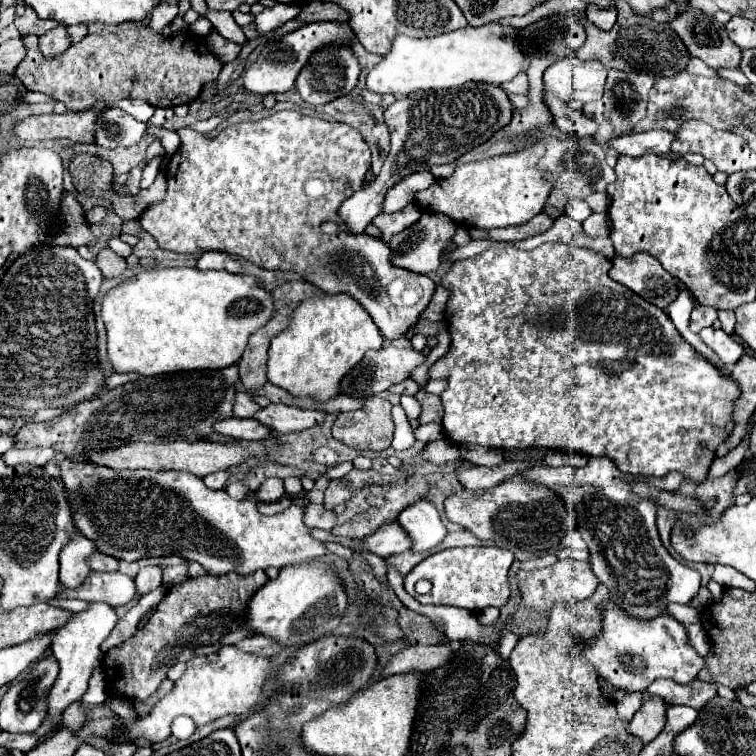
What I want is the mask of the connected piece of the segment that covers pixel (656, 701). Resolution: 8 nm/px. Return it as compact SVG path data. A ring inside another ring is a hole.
M648 695L642 703L640 711L636 711L634 719L628 723L628 731L642 739L642 743L650 743L664 729L666 719L666 701L660 695Z

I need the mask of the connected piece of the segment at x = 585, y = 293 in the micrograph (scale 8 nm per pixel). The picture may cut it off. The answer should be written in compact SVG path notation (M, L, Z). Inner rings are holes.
M504 241L490 245L486 251L482 251L476 257L452 263L452 269L442 279L442 285L450 293L444 317L448 323L452 345L450 345L450 351L440 361L436 361L436 365L432 365L430 369L432 379L448 379L448 387L440 395L444 403L442 429L448 439L452 439L454 443L478 443L478 445L494 447L494 449L528 449L528 447L570 449L588 457L606 457L612 463L616 463L616 467L624 473L662 477L668 471L684 471L688 479L694 479L696 483L704 481L708 465L712 463L714 447L718 447L734 427L732 407L740 395L740 389L730 375L720 373L712 363L700 357L680 337L680 333L676 331L676 327L672 325L672 321L662 309L652 307L652 303L628 291L628 287L612 281L608 277L610 267L612 263L608 257L586 247L572 247L566 243L542 243L540 247L532 251L524 251ZM562 293L572 295L570 307L566 299L560 297ZM700 443L708 443L710 449L708 451L700 449Z

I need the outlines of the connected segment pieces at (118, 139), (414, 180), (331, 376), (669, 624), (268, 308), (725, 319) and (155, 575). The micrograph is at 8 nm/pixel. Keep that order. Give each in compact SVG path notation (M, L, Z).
M106 107L96 119L96 143L106 149L136 145L146 133L146 125L118 107Z
M418 171L418 173L404 177L400 183L396 183L396 187L392 187L392 191L388 191L388 195L384 195L382 211L396 213L404 209L408 203L414 201L414 195L418 191L430 187L432 183L434 183L434 175L430 171Z
M348 293L308 297L292 311L288 327L270 343L268 381L296 397L310 395L318 401L326 401L338 393L340 379L364 357L364 353L380 349L382 341L382 333L368 311Z
M608 599L600 605L600 615L602 629L594 637L576 637L576 643L582 645L582 655L598 669L600 677L614 687L622 687L628 693L646 691L646 687L658 677L666 677L676 683L690 683L706 663L688 645L684 625L670 613L650 619L648 623L640 623L640 619L624 615L624 611Z
M194 269L194 293L180 293L176 287L168 289L168 287L160 287L160 293L132 293L132 277L126 279L124 283L120 283L118 287L110 289L104 299L102 299L102 321L106 325L106 333L108 333L108 361L112 365L112 369L116 373L138 373L138 375L162 375L162 373L176 373L176 371L196 371L196 369L224 369L230 367L234 363L240 361L248 337L258 331L260 327L264 327L264 323L268 323L268 319L274 313L274 305L272 305L272 295L262 289L256 283L256 277L250 275L232 275L228 271L204 271L204 275L200 275L200 269Z
M718 311L718 319L722 323L722 329L732 335L734 333L734 311Z
M144 567L136 577L136 589L140 595L146 595L162 585L162 567Z

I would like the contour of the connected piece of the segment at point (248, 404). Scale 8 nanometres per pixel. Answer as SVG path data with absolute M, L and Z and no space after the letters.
M238 391L236 403L234 403L234 415L236 415L236 417L242 417L242 419L246 417L246 419L248 419L248 417L254 417L260 409L262 409L262 407L256 405L248 393Z

